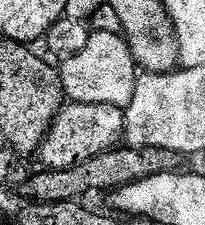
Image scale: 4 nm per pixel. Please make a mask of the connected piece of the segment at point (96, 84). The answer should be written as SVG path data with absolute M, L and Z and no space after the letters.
M93 31L86 42L86 50L67 57L64 68L59 69L64 94L69 101L78 104L106 104L113 109L123 109L134 98L138 65L128 43L119 31Z

